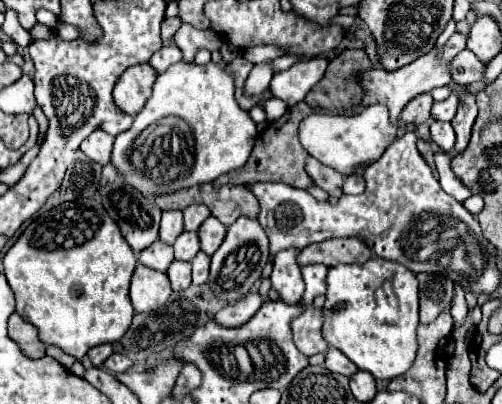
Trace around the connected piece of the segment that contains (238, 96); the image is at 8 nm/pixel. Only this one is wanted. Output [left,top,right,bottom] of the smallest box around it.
[227,56,261,110]

